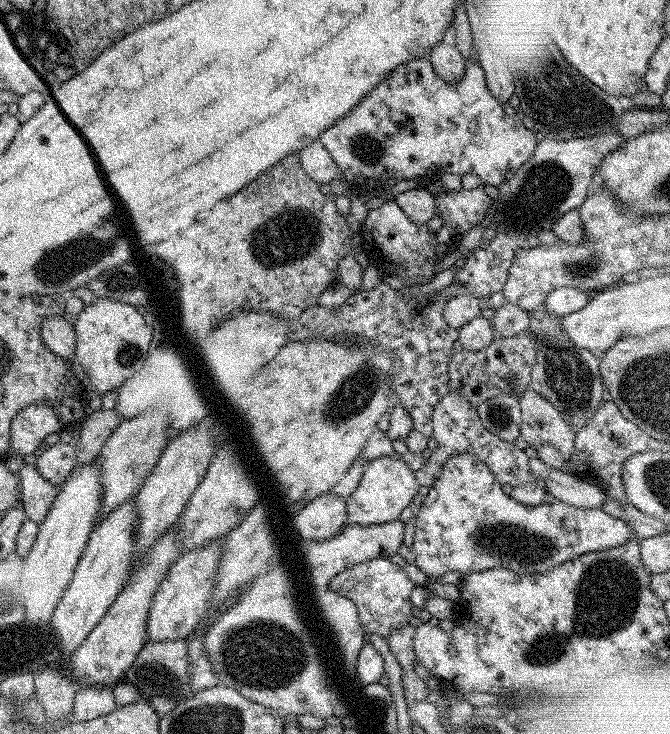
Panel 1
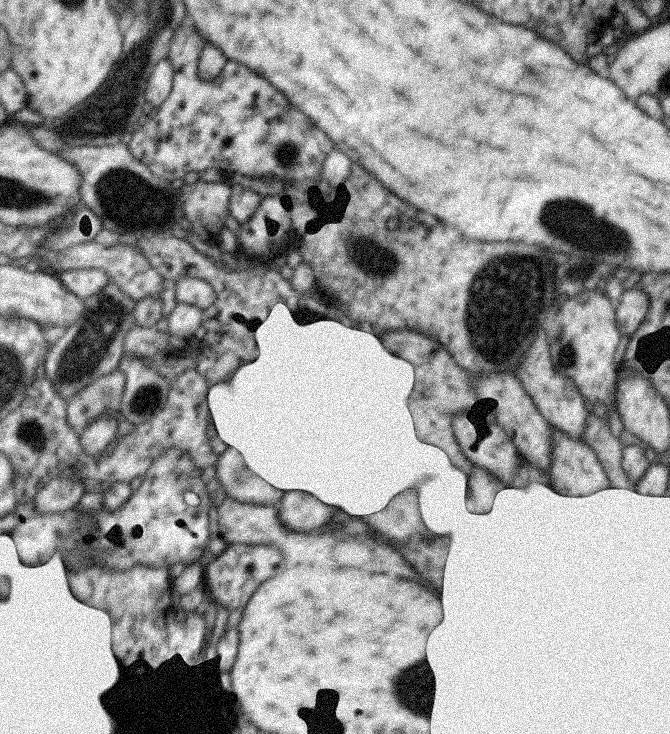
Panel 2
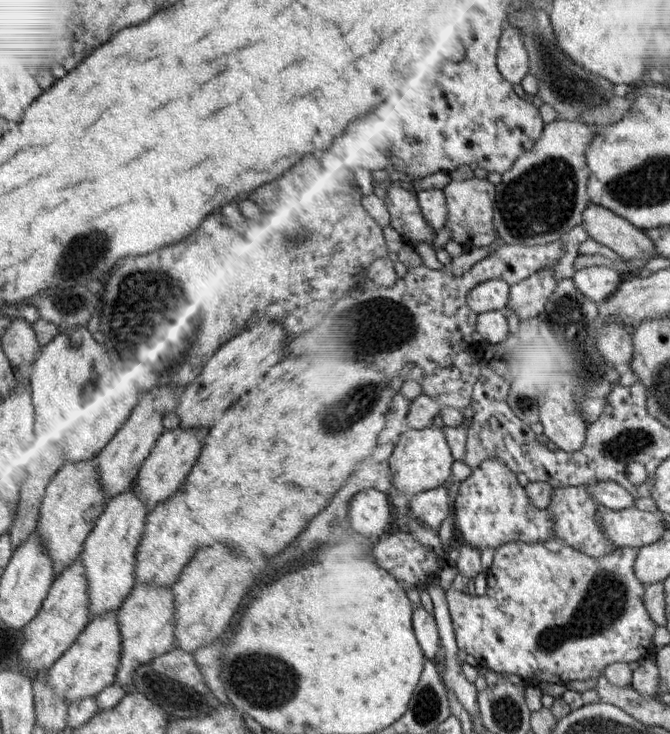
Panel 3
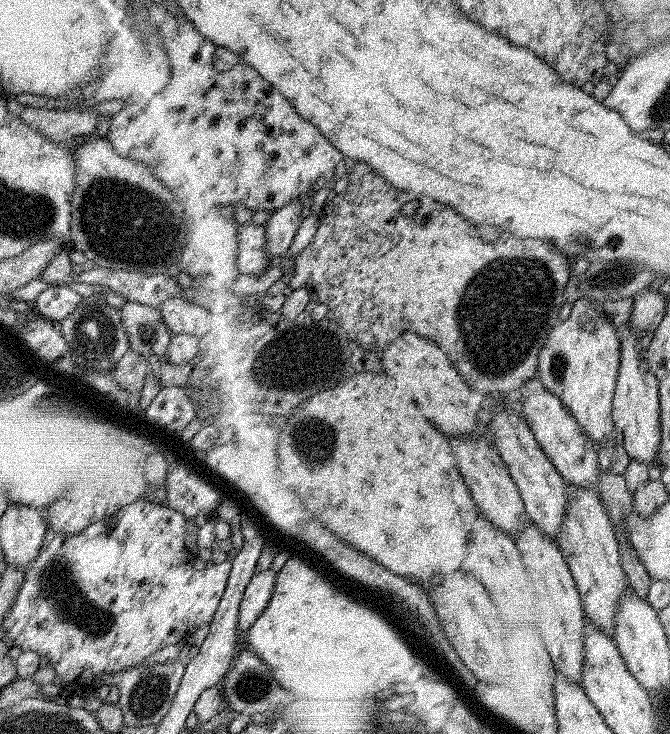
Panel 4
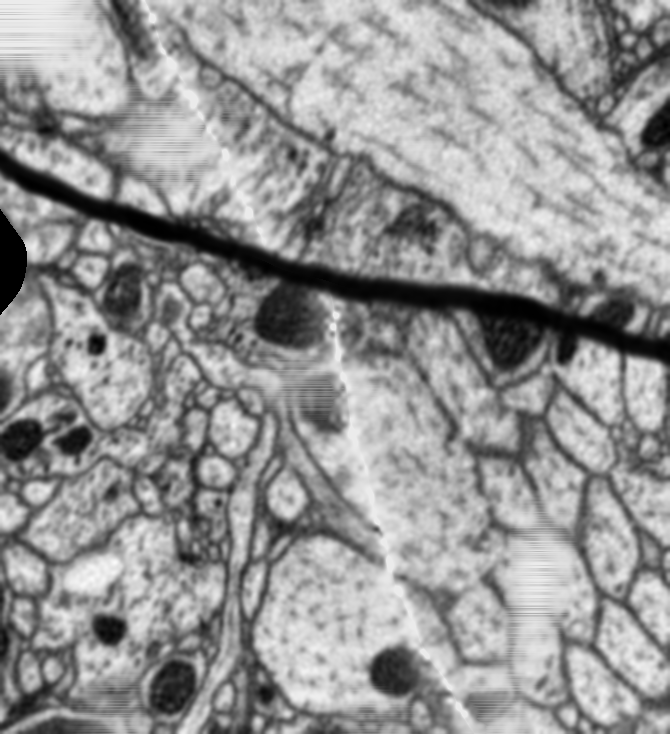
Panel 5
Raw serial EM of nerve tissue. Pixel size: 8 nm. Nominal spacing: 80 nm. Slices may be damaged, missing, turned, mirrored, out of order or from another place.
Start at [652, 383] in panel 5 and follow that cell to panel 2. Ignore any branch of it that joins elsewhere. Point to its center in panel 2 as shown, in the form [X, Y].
[641, 411]

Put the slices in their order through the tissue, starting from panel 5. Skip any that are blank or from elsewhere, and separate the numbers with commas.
5, 4, 3, 2, 1

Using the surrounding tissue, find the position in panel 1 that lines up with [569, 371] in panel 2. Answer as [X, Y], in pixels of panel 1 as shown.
[129, 370]

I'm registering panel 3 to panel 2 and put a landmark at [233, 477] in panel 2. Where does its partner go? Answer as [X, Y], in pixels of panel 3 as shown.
[429, 473]

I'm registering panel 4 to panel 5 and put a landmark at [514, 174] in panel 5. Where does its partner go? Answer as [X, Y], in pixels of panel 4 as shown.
[520, 166]

